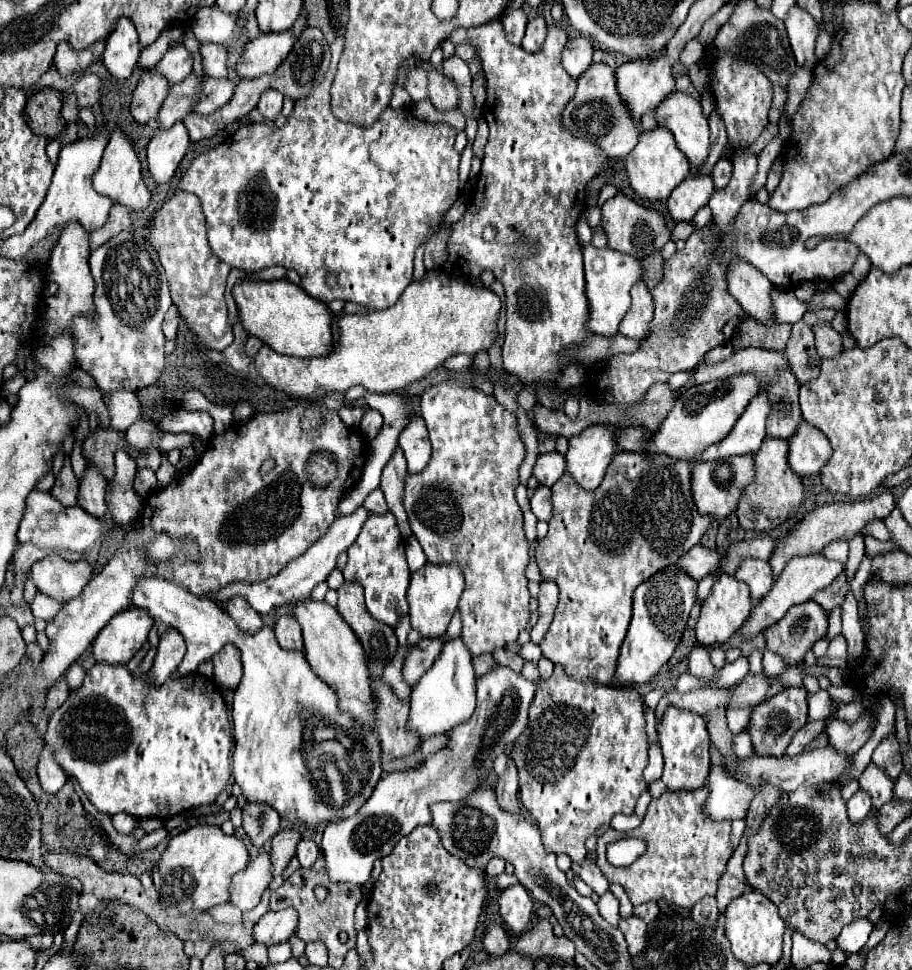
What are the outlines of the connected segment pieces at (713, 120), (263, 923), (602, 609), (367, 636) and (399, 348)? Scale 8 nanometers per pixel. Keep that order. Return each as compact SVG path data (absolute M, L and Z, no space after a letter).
M717 111L711 113L709 127L711 127L711 151L709 151L709 157L705 159L705 165L701 165L701 169L693 169L693 173L697 173L697 175L709 175L713 171L713 165L717 163L717 159L721 159L723 149L727 145L725 125L723 125L723 121L721 121Z
M295 909L283 911L267 911L253 927L255 943L263 943L265 947L285 943L297 927L297 913Z
M617 451L595 491L581 489L569 473L551 487L555 509L547 535L537 541L535 558L543 578L557 584L559 602L541 649L547 659L561 665L573 679L593 679L605 685L613 681L619 647L631 621L633 591L653 573L673 565L683 553L697 545L709 529L713 519L709 515L699 515L693 505L689 481L691 467L687 461L675 461L665 455L655 455L649 461L643 453Z
M345 581L339 589L339 603L337 603L337 611L341 613L341 617L347 621L347 625L353 629L353 633L357 635L357 639L361 641L363 649L365 649L365 661L367 661L367 667L371 671L371 677L381 677L385 665L393 659L393 655L397 653L397 637L395 637L395 631L385 625L385 623L379 623L375 621L367 607L365 607L365 601L363 601L363 589L359 583L349 583Z
M427 271L421 281L411 281L401 293L397 305L385 311L369 311L357 315L339 315L339 341L333 351L325 357L311 359L293 359L281 353L275 353L269 345L263 345L255 355L255 369L259 377L273 389L285 391L297 399L311 399L319 393L345 393L347 389L361 385L371 393L393 393L399 391L417 379L425 377L433 369L441 367L449 357L457 353L475 355L481 349L489 349L497 335L497 317L501 309L501 299L485 287L475 287L469 281L459 277L449 277L441 271Z

